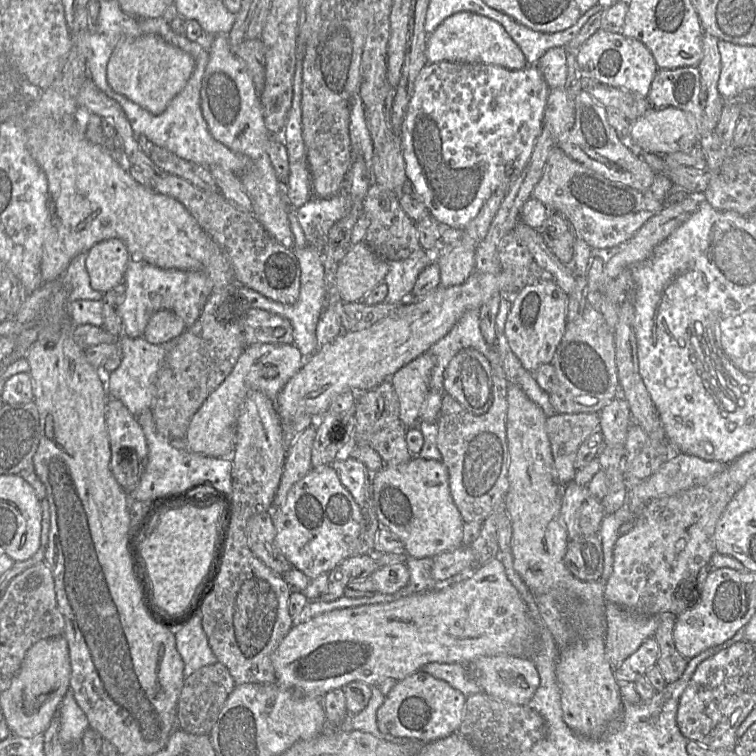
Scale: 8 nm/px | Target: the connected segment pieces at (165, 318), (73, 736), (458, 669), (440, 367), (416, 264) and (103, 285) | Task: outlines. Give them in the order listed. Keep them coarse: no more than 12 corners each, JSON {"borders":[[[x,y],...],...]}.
{"borders":[[[160,310],[150,317],[143,338],[164,344],[180,336],[184,321]],[[70,688],[60,704],[59,736],[81,743],[89,723]],[[432,662],[421,670],[465,696],[482,691],[465,664]],[[480,309],[466,311],[426,352],[435,358],[430,391],[444,395],[444,372],[464,348],[492,362],[498,350],[480,330]],[[434,252],[389,262],[384,303],[401,304],[412,294]],[[118,238],[93,245],[85,259],[92,289],[122,283],[130,260]]]}

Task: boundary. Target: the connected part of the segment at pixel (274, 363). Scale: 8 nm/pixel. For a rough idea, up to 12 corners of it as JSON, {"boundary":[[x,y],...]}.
{"boundary":[[247,346],[192,417],[187,449],[231,458],[248,392],[274,402],[305,358]]}

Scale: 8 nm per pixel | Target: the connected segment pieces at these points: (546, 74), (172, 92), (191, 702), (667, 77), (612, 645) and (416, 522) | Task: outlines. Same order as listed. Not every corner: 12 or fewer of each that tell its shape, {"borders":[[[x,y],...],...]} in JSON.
{"borders":[[[566,46],[547,50],[535,65],[549,88],[567,85]],[[155,34],[123,37],[110,88],[153,115],[194,58]],[[220,662],[186,677],[177,728],[209,735],[235,686]],[[698,67],[658,69],[648,94],[655,109],[675,107],[700,133]],[[606,602],[605,654],[616,669],[660,616]],[[443,462],[374,474],[380,527],[409,557],[463,546]]]}

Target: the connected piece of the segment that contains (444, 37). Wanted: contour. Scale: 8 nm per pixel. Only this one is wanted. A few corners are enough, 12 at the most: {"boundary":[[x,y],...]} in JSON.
{"boundary":[[469,11],[427,35],[427,63],[527,66],[498,22]]}

